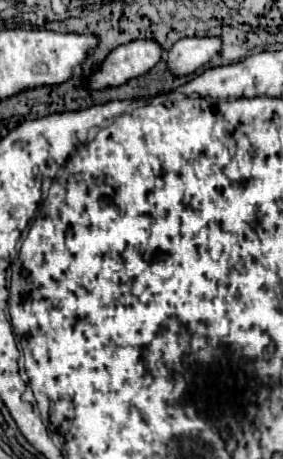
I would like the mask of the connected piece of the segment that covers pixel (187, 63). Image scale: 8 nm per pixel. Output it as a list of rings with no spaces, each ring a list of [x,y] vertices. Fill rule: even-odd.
[[[217,37],[211,39],[179,39],[167,53],[167,69],[175,77],[185,77],[195,73],[199,67],[209,63],[211,57],[217,55],[221,41]]]

